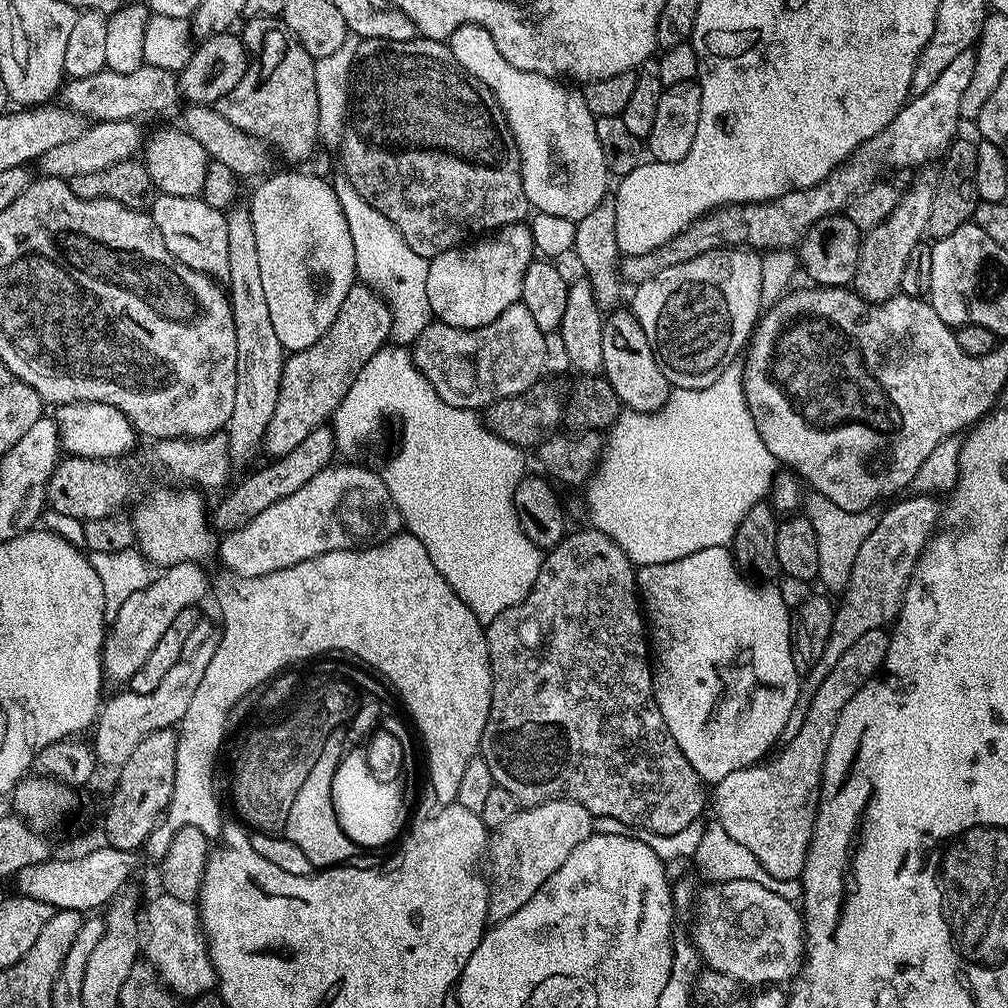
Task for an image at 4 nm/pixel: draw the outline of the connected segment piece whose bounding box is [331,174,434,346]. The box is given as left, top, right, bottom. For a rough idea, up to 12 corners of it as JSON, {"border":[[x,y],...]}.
{"border":[[343,174],[331,181],[354,242],[356,279],[386,302],[391,343],[433,323],[429,257]]}

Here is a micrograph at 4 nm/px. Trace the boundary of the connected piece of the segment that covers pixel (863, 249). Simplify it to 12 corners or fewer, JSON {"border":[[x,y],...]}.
{"border":[[920,180],[861,239],[856,295],[900,292],[925,239],[935,183]]}

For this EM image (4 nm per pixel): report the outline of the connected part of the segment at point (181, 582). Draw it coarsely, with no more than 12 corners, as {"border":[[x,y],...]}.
{"border":[[203,563],[170,564],[115,609],[104,674],[131,681],[166,626],[208,592]]}

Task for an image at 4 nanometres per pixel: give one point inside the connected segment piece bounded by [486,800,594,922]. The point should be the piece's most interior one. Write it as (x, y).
(525, 852)

